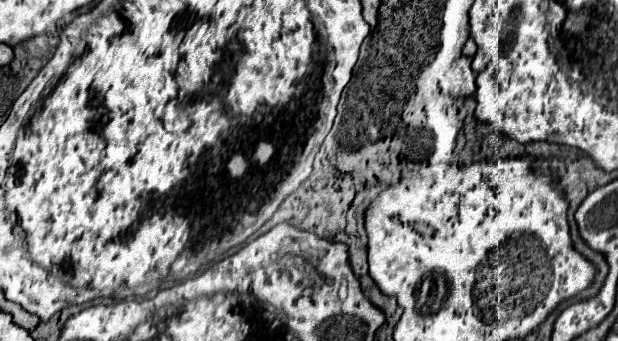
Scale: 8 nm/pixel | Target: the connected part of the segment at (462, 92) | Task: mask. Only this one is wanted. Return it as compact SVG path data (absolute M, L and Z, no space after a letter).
M460 56L460 58L450 66L448 78L446 78L446 94L450 94L450 96L460 96L460 98L474 94L474 90L476 90L476 86L474 86L476 74L472 72L470 62L472 62L470 56Z

